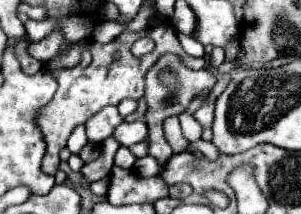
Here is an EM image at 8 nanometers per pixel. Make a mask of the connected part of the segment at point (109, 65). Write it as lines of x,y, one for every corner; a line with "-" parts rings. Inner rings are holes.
158,24
158,26
152,26
152,28
142,30
142,32
124,30
120,36
114,38
114,42
108,42
108,44
100,44
100,42
90,42
88,40
82,46
82,60
76,66
54,70
52,78
56,78
58,90
56,90
50,106
44,108
44,112
42,112
40,120
38,120
40,130
44,134
44,140
48,144
46,156
44,156
44,162
42,162
42,171
46,174
52,174
52,176
56,174
58,164
60,164
58,154
66,146
66,140
72,134
72,130
78,124
84,124
102,106
108,106
108,104
110,106
118,106
124,98
132,98
132,100
142,98
144,96
144,76
146,76
146,72
156,62
156,58
160,58
166,52
172,52
172,54
180,56
182,62
188,68
192,68
192,70
200,70
206,64
204,58
200,62
200,60
188,56
182,50
182,46
180,46
174,30
170,30
170,26
-
142,36
150,36
156,42
158,54
150,54
150,56
144,56
144,58
134,58
130,54
130,46

